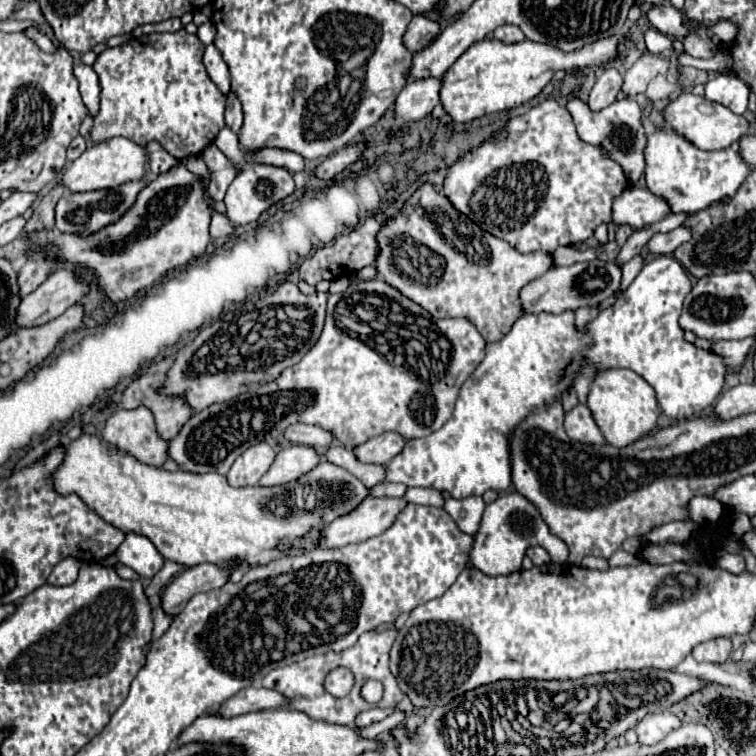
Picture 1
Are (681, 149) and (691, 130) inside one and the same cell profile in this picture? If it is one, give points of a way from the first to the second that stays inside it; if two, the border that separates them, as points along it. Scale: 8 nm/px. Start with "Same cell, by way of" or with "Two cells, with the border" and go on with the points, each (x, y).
Two cells, with the border (667, 126), (701, 150), (722, 150), (736, 143)

